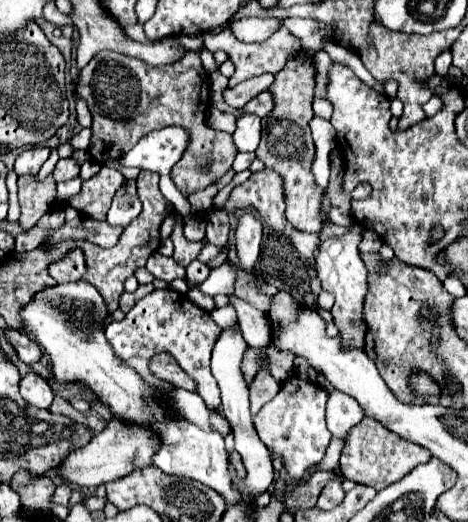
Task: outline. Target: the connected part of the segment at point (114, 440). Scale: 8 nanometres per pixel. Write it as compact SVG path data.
M112 417L106 423L104 431L94 435L92 441L86 447L70 453L70 457L60 467L60 477L64 481L76 483L84 489L98 487L102 483L108 483L108 481L124 477L124 475L130 475L136 469L144 469L144 467L152 465L152 457L156 455L160 443L162 441L160 441L158 433L154 433L150 429L144 429L144 427L138 427L138 425L132 427L132 425L124 423L122 419Z

